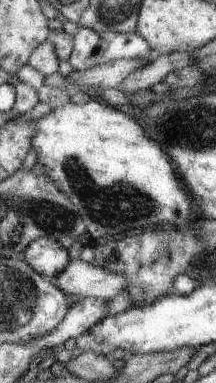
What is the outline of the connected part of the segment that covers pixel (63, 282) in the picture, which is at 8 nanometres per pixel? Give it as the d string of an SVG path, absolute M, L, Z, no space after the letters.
M79 259L70 260L57 276L50 278L50 282L61 292L78 299L101 298L105 301L123 294L123 288L127 286L125 276Z

